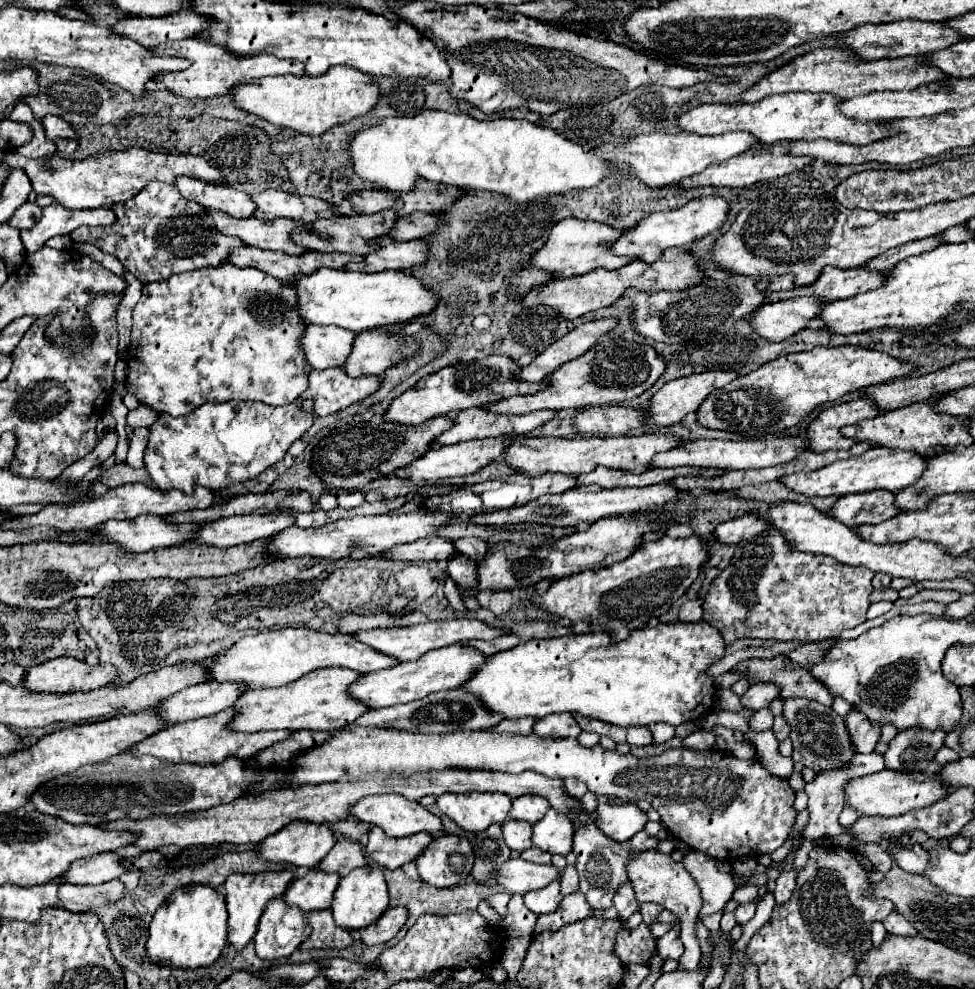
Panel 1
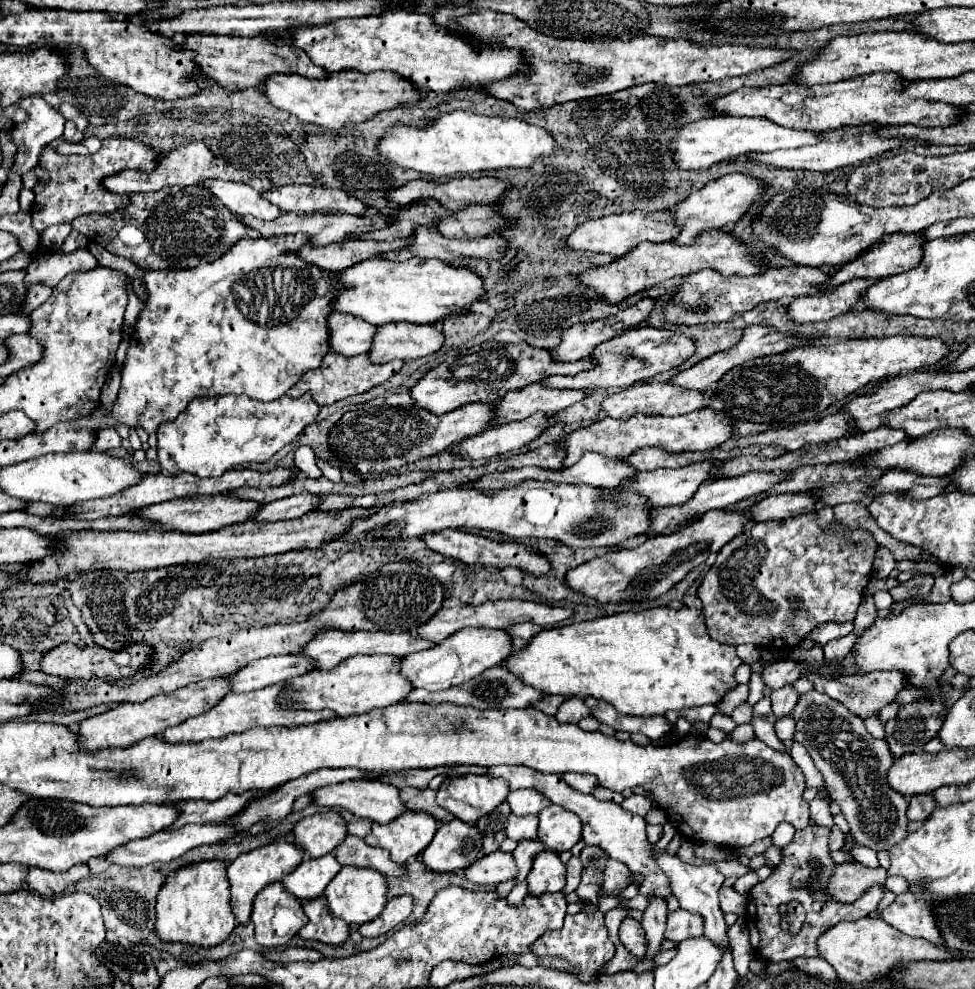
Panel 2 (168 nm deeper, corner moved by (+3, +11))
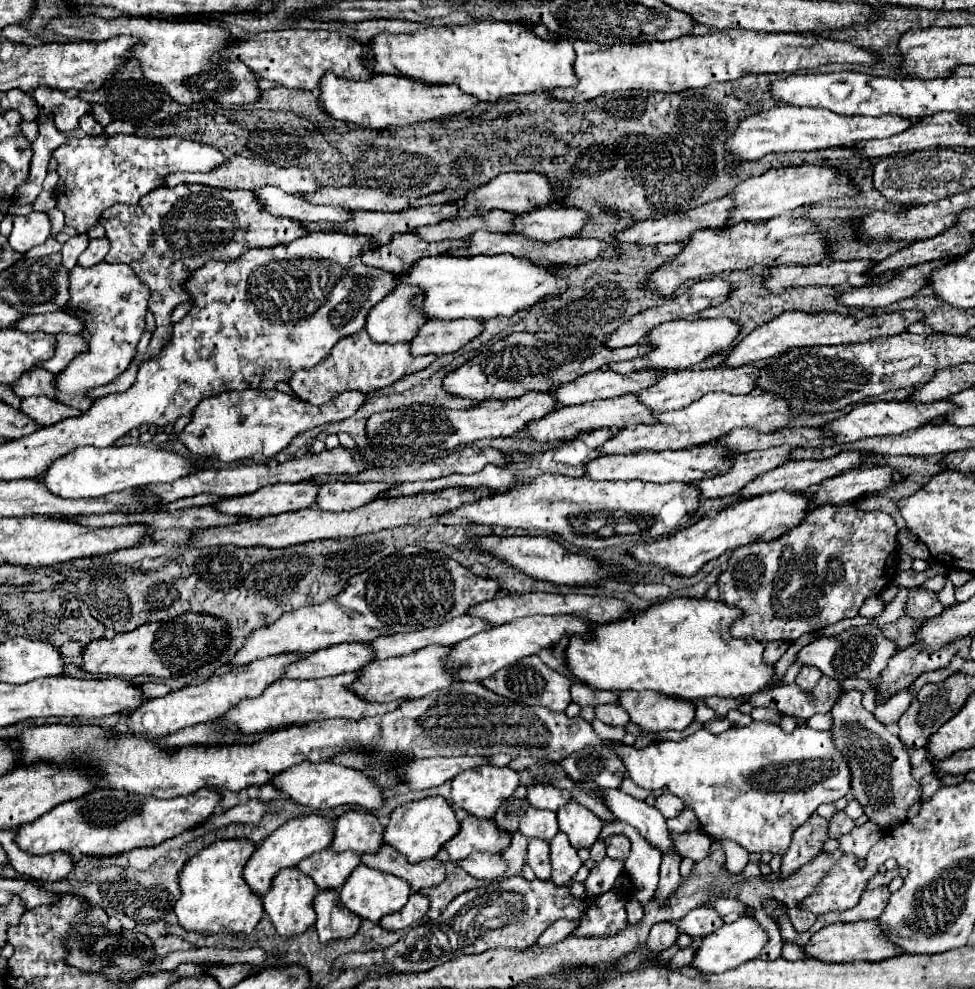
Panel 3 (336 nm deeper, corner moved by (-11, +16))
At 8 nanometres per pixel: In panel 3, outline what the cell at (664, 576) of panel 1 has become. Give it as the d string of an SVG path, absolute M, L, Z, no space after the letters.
M787 490L765 492L761 496L735 502L729 508L717 512L717 516L703 518L697 524L685 530L679 530L675 536L669 536L651 544L637 544L633 546L631 554L641 564L657 564L679 576L693 576L695 572L701 570L703 564L707 564L713 558L719 558L727 550L735 550L755 540L779 538L783 532L803 522L803 518L807 516L807 510L809 510L809 498L805 494L787 492Z

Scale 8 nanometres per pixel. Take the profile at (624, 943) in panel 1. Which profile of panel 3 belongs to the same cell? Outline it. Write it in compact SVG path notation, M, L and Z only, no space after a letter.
M659 922L651 928L649 938L647 938L647 946L653 952L663 952L677 942L677 936L679 936L679 928L675 922Z

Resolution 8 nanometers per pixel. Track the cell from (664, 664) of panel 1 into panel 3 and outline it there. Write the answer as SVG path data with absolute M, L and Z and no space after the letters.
M669 598L635 616L629 616L627 620L595 626L591 640L579 640L573 636L567 648L567 666L575 678L597 690L655 690L685 700L701 700L707 696L739 698L779 686L781 678L775 674L775 666L769 666L763 660L765 646L753 638L739 640L731 636L729 628L741 616L743 610L719 600Z

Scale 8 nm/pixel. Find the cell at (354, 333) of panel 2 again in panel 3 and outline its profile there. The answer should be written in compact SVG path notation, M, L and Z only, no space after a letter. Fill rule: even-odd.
M399 284L391 296L381 300L367 316L367 332L375 342L411 342L429 320L421 310L423 288ZM413 300L417 302L413 306Z

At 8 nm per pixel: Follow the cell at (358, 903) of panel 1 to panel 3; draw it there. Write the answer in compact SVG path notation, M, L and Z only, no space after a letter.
M359 864L339 890L339 898L343 906L355 912L357 916L361 916L363 920L371 920L371 922L379 922L383 916L399 912L407 904L409 894L411 894L411 888L407 886L405 880L399 880L393 874L381 872L377 868L369 868L365 864Z

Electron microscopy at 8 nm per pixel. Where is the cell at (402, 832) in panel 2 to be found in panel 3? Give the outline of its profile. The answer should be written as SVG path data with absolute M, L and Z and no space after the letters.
M433 796L417 802L403 804L391 812L391 820L385 828L385 842L397 848L411 864L423 862L427 858L435 858L435 854L459 832L459 822L455 818L453 808L445 798Z

